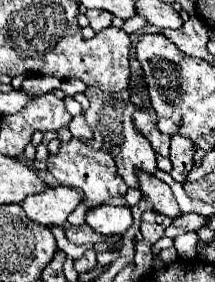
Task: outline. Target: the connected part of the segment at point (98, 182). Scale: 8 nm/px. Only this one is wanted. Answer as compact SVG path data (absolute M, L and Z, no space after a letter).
M75 137L67 143L61 143L57 155L49 155L47 169L61 185L75 185L77 189L81 189L81 193L85 197L85 205L89 209L101 205L103 201L107 201L111 197L123 197L127 193L127 185L121 179L121 175L117 173L113 157L101 149L93 149L91 145L81 143Z

